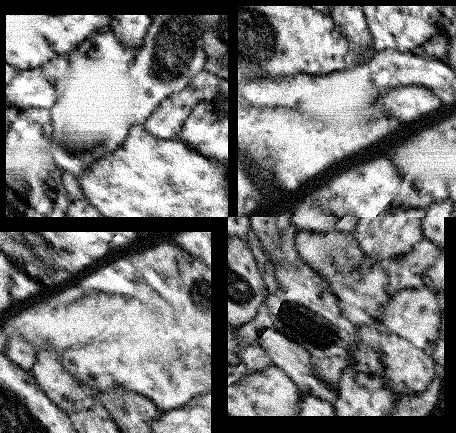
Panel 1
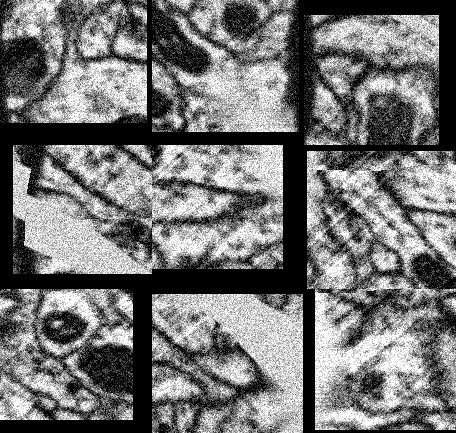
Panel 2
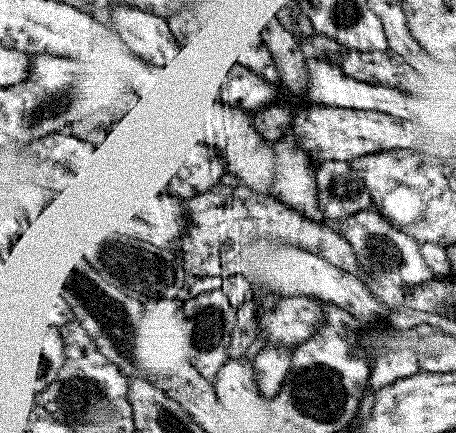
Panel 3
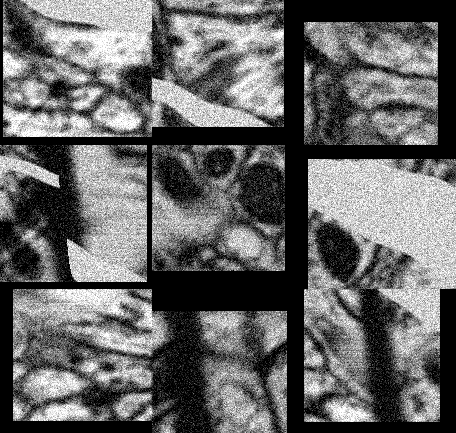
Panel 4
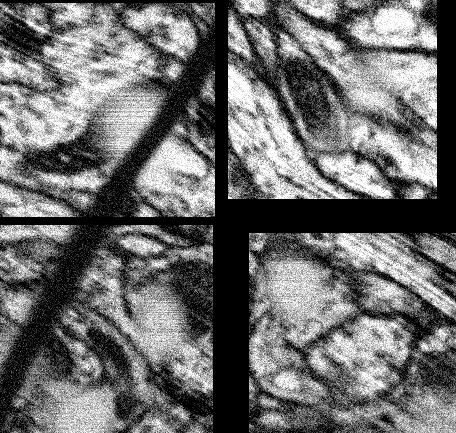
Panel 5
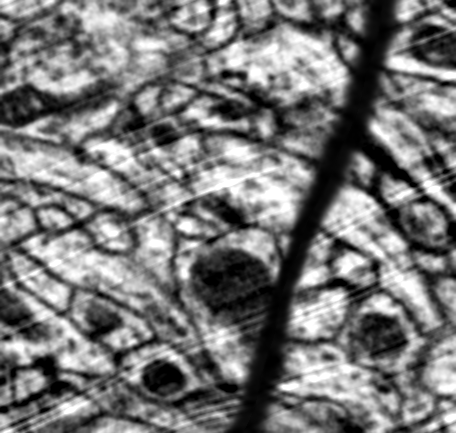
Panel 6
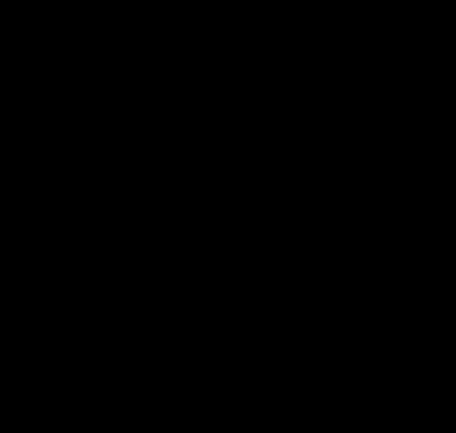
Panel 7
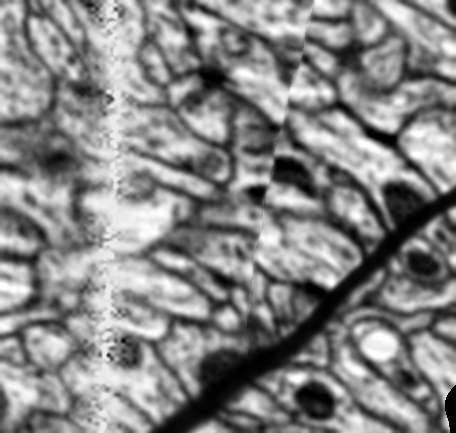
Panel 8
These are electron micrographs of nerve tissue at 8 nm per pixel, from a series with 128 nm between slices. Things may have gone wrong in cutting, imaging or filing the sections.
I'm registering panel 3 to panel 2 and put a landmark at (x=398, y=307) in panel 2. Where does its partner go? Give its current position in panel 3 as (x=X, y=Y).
(x=189, y=196)

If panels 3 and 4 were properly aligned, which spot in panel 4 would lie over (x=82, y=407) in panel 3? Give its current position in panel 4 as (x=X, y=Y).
(x=266, y=208)

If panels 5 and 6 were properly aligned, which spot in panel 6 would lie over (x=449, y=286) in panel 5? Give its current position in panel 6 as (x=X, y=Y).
(x=397, y=258)

